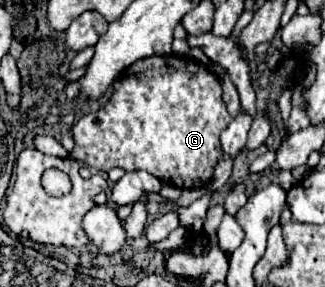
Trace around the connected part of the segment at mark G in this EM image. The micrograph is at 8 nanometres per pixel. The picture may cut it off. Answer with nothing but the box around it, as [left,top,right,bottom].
[71,54,231,188]

